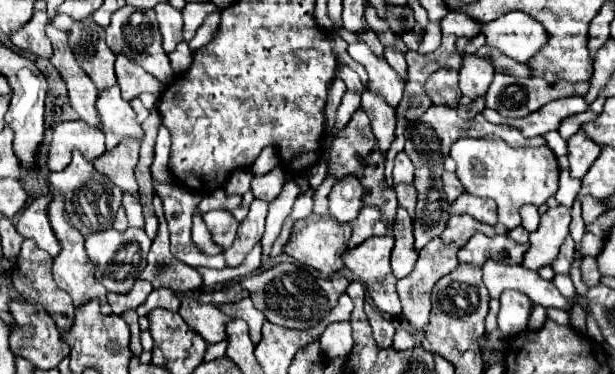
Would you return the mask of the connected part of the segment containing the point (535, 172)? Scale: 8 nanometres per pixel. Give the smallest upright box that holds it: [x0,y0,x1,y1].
[451,136,559,230]

